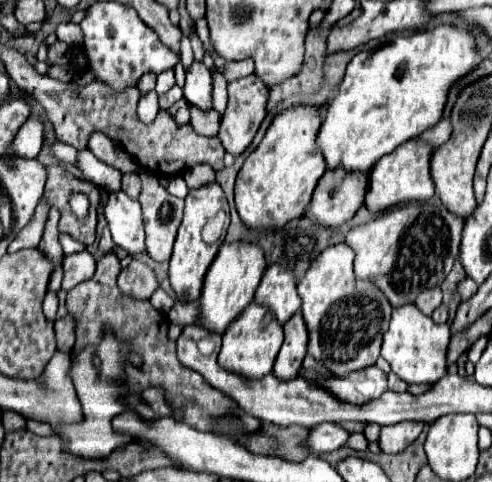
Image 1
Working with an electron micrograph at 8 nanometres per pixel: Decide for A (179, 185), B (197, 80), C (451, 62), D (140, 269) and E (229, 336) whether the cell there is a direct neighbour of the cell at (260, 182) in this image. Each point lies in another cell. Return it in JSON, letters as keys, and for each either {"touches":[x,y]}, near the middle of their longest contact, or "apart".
{"A":"apart","B":"apart","C":{"touches":[318,147]},"D":"apart","E":"apart"}

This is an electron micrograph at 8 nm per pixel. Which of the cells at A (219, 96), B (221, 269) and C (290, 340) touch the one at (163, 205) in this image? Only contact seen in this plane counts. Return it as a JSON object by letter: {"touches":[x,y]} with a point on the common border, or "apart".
{"A":"apart","B":"apart","C":"apart"}

